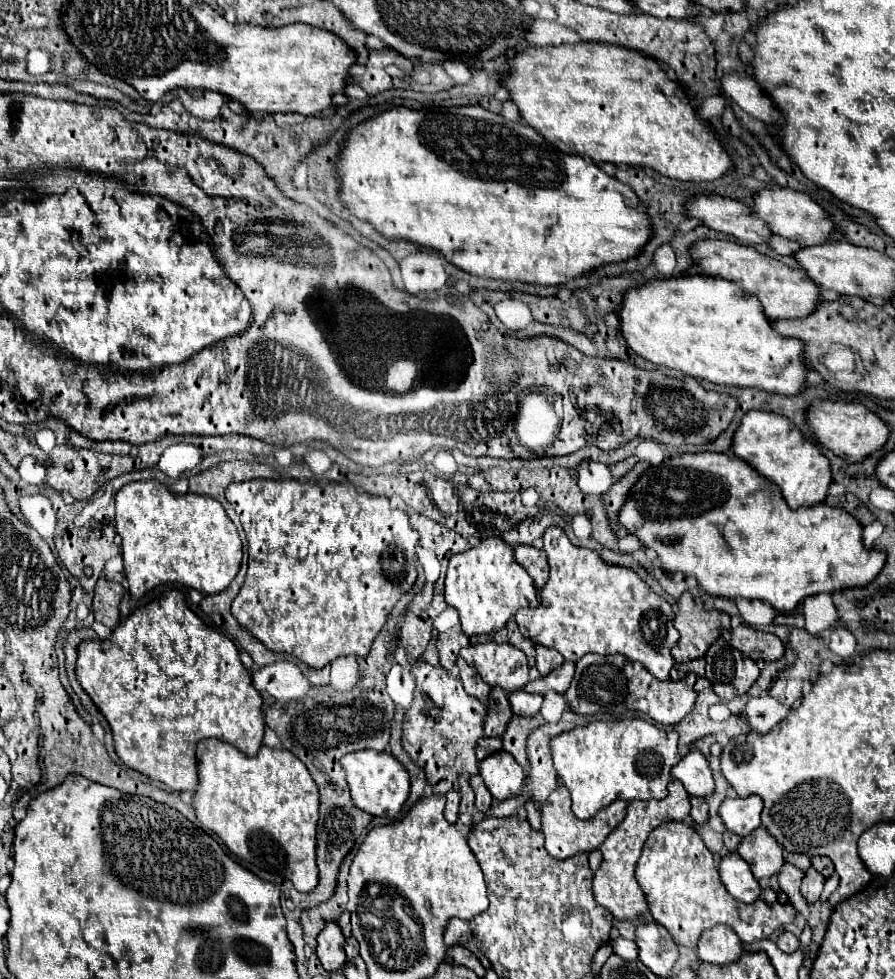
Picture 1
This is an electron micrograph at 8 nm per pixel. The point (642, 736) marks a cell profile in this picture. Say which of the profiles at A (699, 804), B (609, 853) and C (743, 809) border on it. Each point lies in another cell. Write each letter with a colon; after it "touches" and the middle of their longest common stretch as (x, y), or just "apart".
A: apart
B: touches (653, 799)
C: apart

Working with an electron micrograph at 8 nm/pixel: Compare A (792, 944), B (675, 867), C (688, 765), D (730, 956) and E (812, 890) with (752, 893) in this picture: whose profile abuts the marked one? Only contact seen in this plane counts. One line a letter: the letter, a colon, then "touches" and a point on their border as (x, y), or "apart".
A: apart
B: touches (730, 893)
C: apart
D: apart
E: apart

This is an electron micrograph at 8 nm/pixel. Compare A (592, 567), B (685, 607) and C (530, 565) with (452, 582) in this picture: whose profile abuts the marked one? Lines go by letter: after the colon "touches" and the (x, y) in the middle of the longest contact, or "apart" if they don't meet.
A: touches (531, 607)
B: apart
C: touches (525, 570)

